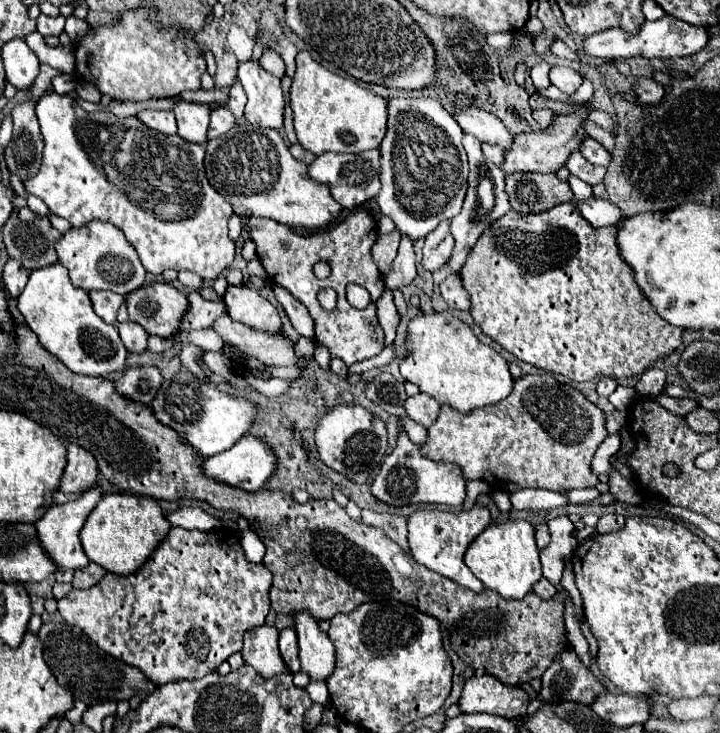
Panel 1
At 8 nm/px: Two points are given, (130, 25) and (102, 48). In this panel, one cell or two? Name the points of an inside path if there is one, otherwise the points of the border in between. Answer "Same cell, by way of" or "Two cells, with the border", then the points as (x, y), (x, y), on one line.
Same cell, by way of (117, 40)

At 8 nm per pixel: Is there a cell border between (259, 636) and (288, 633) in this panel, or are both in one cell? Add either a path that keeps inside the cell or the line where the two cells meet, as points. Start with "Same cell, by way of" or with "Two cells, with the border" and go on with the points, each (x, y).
Two cells, with the border (279, 632), (279, 650), (282, 659), (284, 660), (284, 663), (286, 663), (286, 665), (289, 667), (289, 672)

